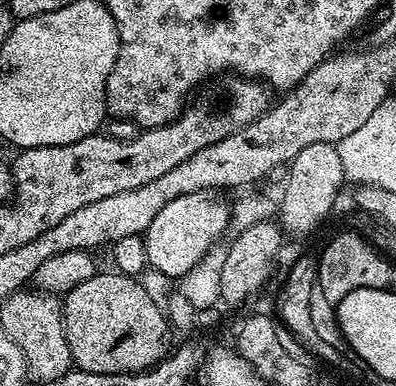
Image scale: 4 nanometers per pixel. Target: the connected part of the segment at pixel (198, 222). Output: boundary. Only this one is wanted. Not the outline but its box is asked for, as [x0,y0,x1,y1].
[146,190,231,280]

